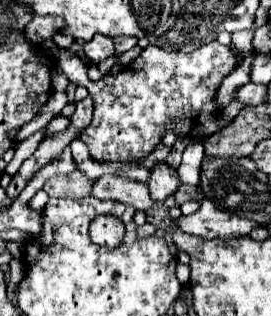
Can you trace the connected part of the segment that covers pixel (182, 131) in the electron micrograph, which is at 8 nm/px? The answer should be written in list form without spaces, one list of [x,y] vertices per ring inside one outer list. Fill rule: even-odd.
[[[212,41],[192,53],[180,53],[180,51],[168,53],[150,45],[118,75],[104,75],[98,81],[88,79],[86,75],[88,67],[70,49],[58,49],[56,57],[58,57],[58,67],[68,75],[68,79],[74,81],[76,85],[84,85],[90,91],[90,97],[94,101],[94,119],[88,125],[88,129],[82,133],[82,141],[88,145],[90,155],[98,161],[126,161],[126,163],[132,157],[150,155],[166,133],[176,133],[178,137],[190,139],[190,141],[200,141],[200,139],[206,139],[206,135],[216,133],[220,129],[218,125],[220,111],[214,103],[216,91],[222,79],[236,65],[234,53],[228,47],[220,45],[218,41]]]

